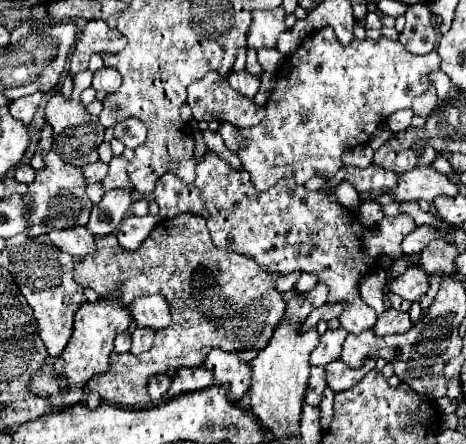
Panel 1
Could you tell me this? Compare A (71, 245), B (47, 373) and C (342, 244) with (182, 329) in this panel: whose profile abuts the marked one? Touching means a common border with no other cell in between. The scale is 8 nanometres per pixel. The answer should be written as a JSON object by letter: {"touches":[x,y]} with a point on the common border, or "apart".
{"A":{"touches":[95,248]},"B":{"touches":[100,373]},"C":{"touches":[222,248]}}

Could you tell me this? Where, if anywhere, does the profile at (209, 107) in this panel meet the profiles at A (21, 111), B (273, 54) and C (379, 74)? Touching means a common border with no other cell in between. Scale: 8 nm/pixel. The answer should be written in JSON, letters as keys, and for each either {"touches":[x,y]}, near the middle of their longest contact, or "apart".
{"A":"apart","B":"apart","C":{"touches":[258,120]}}

